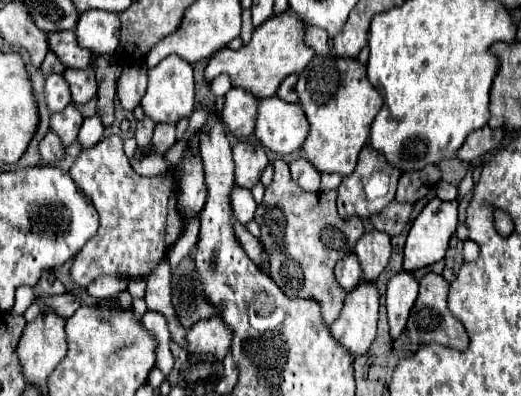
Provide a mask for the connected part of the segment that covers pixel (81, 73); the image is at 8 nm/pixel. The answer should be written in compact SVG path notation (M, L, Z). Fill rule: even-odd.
M86 67L86 69L66 69L64 77L70 83L72 101L76 105L88 103L90 99L96 97L98 83L96 83L96 75L94 75L92 67Z

